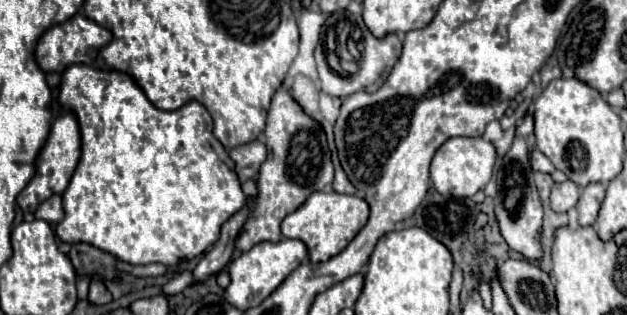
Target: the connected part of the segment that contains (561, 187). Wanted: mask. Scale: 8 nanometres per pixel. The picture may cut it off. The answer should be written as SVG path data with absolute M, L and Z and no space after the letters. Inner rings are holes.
M565 181L565 183L555 183L555 187L551 189L551 209L557 213L567 213L571 207L577 205L581 195L581 187L575 185L573 181Z

